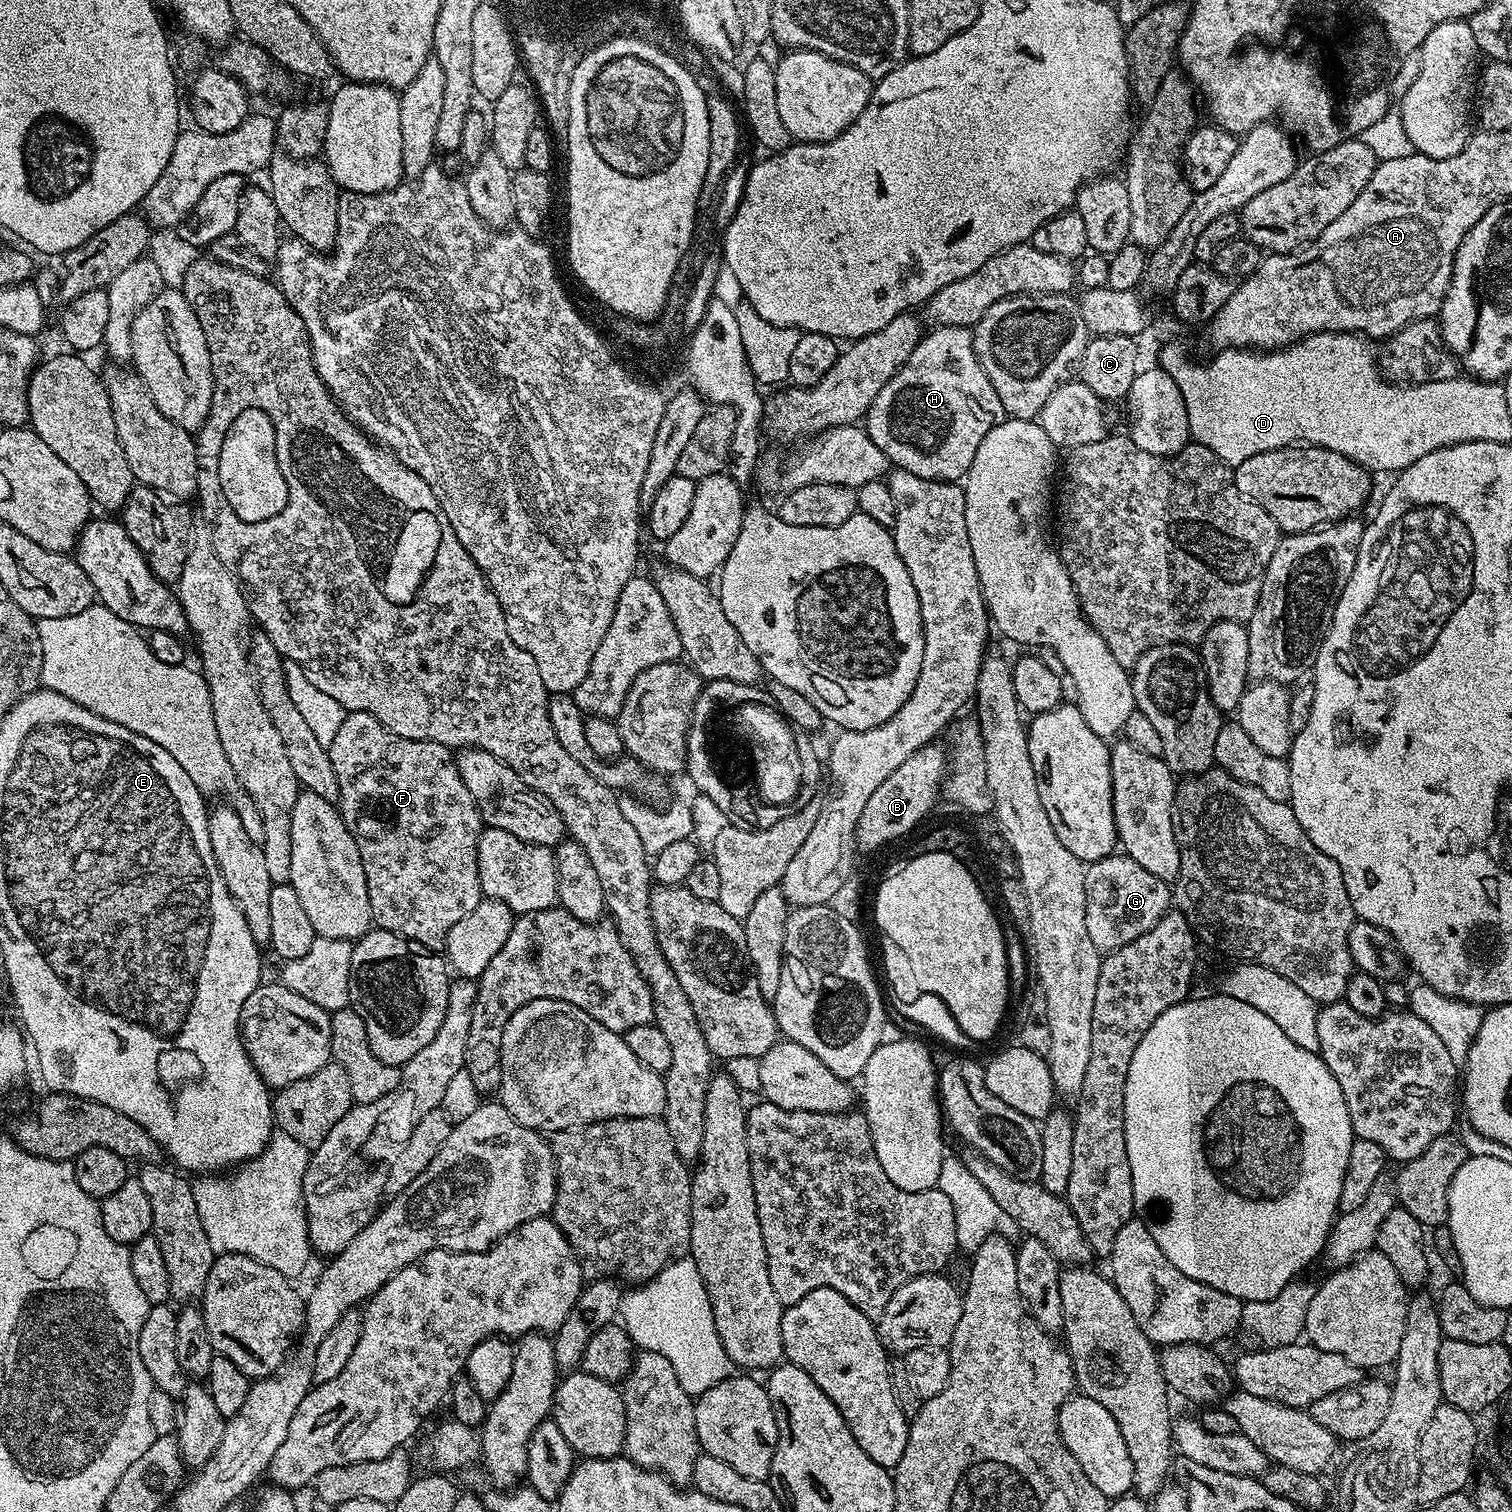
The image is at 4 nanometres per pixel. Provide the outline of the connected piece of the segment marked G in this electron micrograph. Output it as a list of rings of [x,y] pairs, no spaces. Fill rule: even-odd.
[[[1113,854],[1101,860],[1091,861],[1085,867],[1086,874],[1086,931],[1094,946],[1107,954],[1134,942],[1150,930],[1174,904],[1174,892],[1169,881],[1154,878],[1150,870],[1138,866],[1134,858]]]

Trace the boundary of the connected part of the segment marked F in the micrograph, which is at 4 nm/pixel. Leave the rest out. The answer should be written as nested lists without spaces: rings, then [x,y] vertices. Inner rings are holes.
[[[348,712],[342,726],[338,726],[338,734],[334,734],[334,742],[327,745],[327,750],[330,763],[334,768],[334,776],[338,780],[340,814],[344,817],[350,834],[356,839],[358,854],[362,858],[362,870],[366,870],[366,890],[370,894],[373,925],[384,928],[387,932],[398,934],[421,949],[443,949],[444,940],[450,934],[454,922],[462,922],[462,918],[466,918],[466,914],[470,914],[470,910],[474,910],[482,899],[478,878],[478,842],[482,831],[482,821],[474,798],[470,798],[470,790],[466,790],[466,782],[462,782],[458,774],[453,749],[429,740],[402,738],[402,734],[394,734],[386,726],[382,726],[378,718],[370,714]]]

